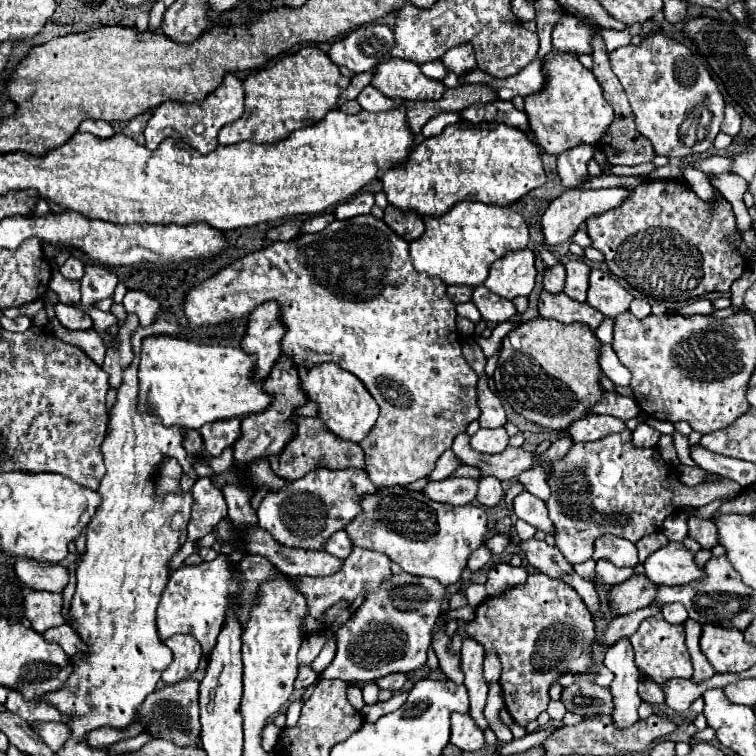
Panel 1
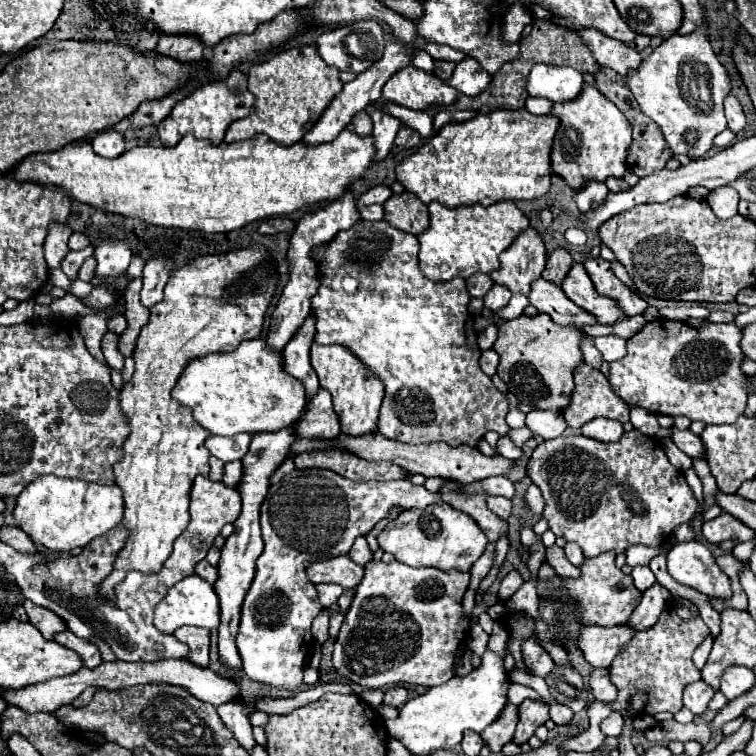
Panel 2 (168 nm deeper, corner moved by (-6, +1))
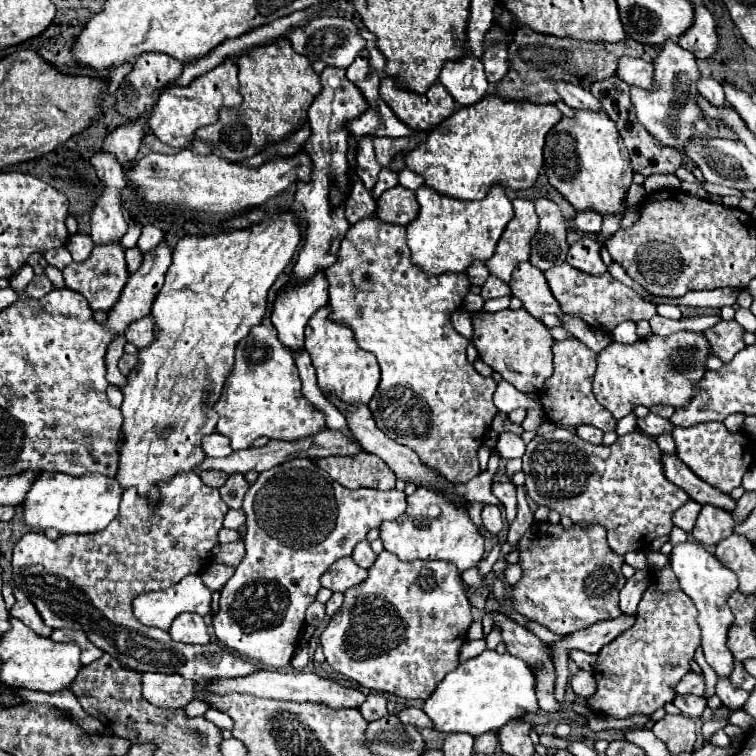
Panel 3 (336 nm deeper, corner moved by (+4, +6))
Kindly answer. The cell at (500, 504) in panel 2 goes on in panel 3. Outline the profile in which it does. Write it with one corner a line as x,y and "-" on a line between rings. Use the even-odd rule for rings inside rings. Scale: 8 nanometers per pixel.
484,505
482,509
482,523
484,527
492,533
498,535
502,529
502,517
500,517
500,509
496,505

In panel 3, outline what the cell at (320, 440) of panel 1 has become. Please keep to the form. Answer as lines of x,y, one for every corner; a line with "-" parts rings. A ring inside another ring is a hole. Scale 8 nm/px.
364,453
356,455
352,459
342,457
324,457
324,459
312,459
314,465
324,469
334,481
348,489
394,489
396,475
392,475
392,469
376,455

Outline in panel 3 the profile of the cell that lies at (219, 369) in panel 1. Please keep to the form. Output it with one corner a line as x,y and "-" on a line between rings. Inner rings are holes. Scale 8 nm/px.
256,325
256,333
258,333
256,337
248,335
236,345
234,367
232,367
232,371
226,377
226,383
224,383
222,393
220,393
220,399
212,405
212,409
220,415
216,431
220,435
230,437
230,443
232,443
234,449
246,449
260,435
268,435
270,439
292,441
292,439
316,435
318,431
326,429
324,427
324,415
320,415
320,411
316,411
302,397
300,377
296,375
296,365
294,365
294,355
286,347
282,347
282,343
278,341
276,329
274,327
266,327
266,325

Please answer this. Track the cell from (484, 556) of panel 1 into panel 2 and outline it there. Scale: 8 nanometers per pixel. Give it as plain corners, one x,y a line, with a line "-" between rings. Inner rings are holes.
392,560
390,564
384,564
384,562
370,562
370,564
366,564
366,576
364,576
362,584
354,592
352,604
350,604
350,608
346,612
344,624
342,624
340,634
336,638
336,644
334,644
332,662
334,662
336,672
340,676
348,678
354,684
360,684
362,688
378,688
378,690
390,688
390,686
398,686
398,684
412,684
412,686
432,688
432,686
448,682
454,676
454,660
458,656
458,650
462,646
466,646
468,630
470,630
470,622
472,622
472,614
466,614
464,608
462,608
462,596
464,596
464,592
468,588
468,582
470,582
470,574
468,572
442,572
438,568
410,568
406,564
400,564
398,560

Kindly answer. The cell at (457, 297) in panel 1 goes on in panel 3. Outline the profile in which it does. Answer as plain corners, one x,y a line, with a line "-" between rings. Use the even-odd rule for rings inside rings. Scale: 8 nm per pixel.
476,261
476,263
472,263
470,267
468,267
468,271
466,271
466,275
468,275
468,279
470,279
470,283
472,285
484,285
486,283
486,279
488,279
488,269
486,269
486,265
484,263
480,263
480,261

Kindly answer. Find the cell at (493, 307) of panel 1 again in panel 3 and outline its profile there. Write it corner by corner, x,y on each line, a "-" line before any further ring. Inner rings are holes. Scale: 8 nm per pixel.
490,275
488,281
486,281
486,283
482,285
482,289
480,289
480,295
482,295
482,299
504,297
504,295
510,295
510,287
508,287
504,281
500,281
498,277

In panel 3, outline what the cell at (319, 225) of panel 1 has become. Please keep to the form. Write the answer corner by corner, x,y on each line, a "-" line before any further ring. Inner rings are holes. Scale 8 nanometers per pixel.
326,67
320,75
322,79
322,93
314,99
314,103
308,109
308,123
312,129
312,135
308,137
306,145
302,147
312,155
314,169
310,175
310,183
298,183
296,191
296,201
302,205
302,219
306,221
306,235
304,243
298,253
298,261
286,281
286,285
298,285
298,283
308,283
316,273
324,271
336,261
336,251
340,247
340,241
344,239
350,223
344,217
346,209
346,197
342,199
340,205
332,205
330,201
330,189
338,187
342,191
348,191
348,161
346,161
346,139
348,139
348,123
356,119
358,115
368,111
368,101
360,93
360,89
348,81
344,69
336,67

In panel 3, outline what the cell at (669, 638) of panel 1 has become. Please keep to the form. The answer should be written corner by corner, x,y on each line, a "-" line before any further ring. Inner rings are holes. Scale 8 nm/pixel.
666,565
652,573
650,585
638,605
636,625
598,651
594,677
598,689
586,697
586,707
616,719
644,713
652,715
674,699
674,687
690,671
690,659
700,645
700,625
692,599
680,589
672,569

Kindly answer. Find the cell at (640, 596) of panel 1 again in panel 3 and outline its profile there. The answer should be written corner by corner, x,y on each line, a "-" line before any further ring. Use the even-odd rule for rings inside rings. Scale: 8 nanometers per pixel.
534,523
516,545
520,551
522,579
512,589
514,609
548,627
554,633
568,635
586,629
602,619
622,615
618,593
626,579
620,573
624,559
606,543
604,527
580,529
572,525
564,529
552,523

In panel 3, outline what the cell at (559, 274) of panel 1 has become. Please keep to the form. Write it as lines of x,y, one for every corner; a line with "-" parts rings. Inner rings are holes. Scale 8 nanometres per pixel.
536,199
536,213
540,217
538,231
532,237
532,257
530,263
540,271
562,265
566,261
566,225
560,209
550,199

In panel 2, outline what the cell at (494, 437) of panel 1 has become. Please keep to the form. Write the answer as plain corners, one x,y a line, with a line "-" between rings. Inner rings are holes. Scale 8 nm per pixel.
502,436
502,438
498,440
498,452
500,452
504,458
508,458
508,460
518,460
518,458
522,458
522,450
520,450
508,436

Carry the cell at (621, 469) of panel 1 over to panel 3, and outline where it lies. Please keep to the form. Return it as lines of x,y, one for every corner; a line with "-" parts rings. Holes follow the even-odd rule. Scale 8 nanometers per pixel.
556,427
552,433
536,435
524,453
524,467
526,473
526,493
528,497
556,511
560,517
570,517
574,525
590,527
600,525
608,531
608,545
616,555
624,555
628,551
644,551
650,549
650,543
656,537
664,537
674,527
672,515
680,509
686,501
690,501
688,493
670,483
664,475
662,465
662,451
658,449
656,441
640,431
632,431
620,435
612,445
592,445
580,439
574,431

